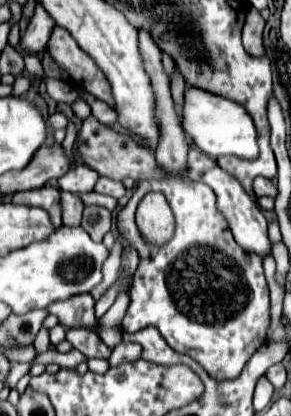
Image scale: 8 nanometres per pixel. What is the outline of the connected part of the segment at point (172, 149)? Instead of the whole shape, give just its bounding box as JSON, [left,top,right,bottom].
[117,31,271,379]

